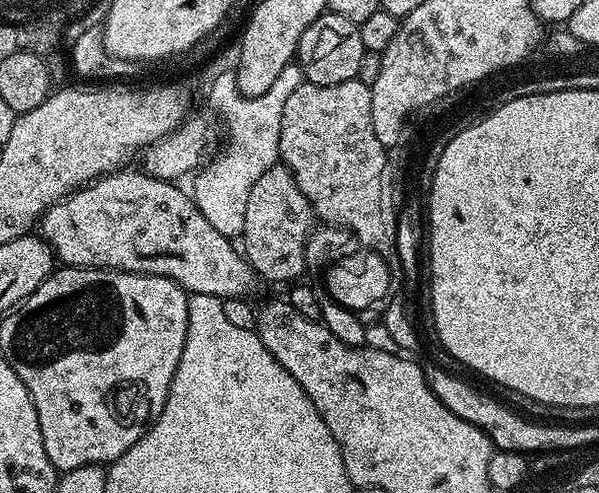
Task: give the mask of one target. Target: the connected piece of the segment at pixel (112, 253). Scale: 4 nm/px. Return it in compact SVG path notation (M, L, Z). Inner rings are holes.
M134 168L115 170L103 178L87 182L67 198L61 198L55 206L47 208L40 219L41 237L45 238L63 267L127 270L133 274L164 276L180 284L190 296L210 294L223 300L252 297L260 285L258 273L246 262L231 239L216 232L216 228L204 220L204 212L200 212L193 197L178 186L181 185L165 178L151 178L145 172L137 174Z

